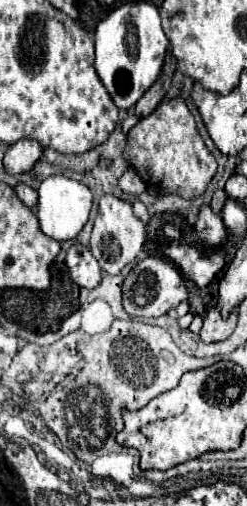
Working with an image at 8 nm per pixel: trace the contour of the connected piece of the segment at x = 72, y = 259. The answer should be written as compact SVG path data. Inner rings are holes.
M75 243L65 257L67 271L71 279L85 289L95 289L101 283L101 269L97 265L97 259L91 255L89 247L83 247Z

